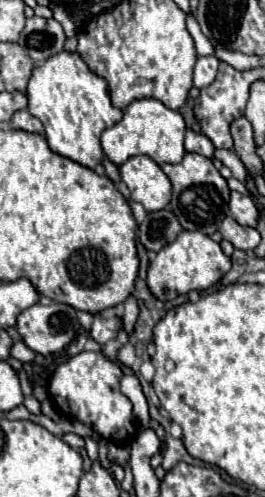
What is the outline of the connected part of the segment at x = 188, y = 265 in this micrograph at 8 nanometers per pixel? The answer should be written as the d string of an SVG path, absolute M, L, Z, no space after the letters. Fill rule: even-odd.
M181 232L175 242L161 248L149 264L147 286L163 302L173 300L189 290L207 290L217 284L231 270L231 260L223 254L221 246L201 232Z

